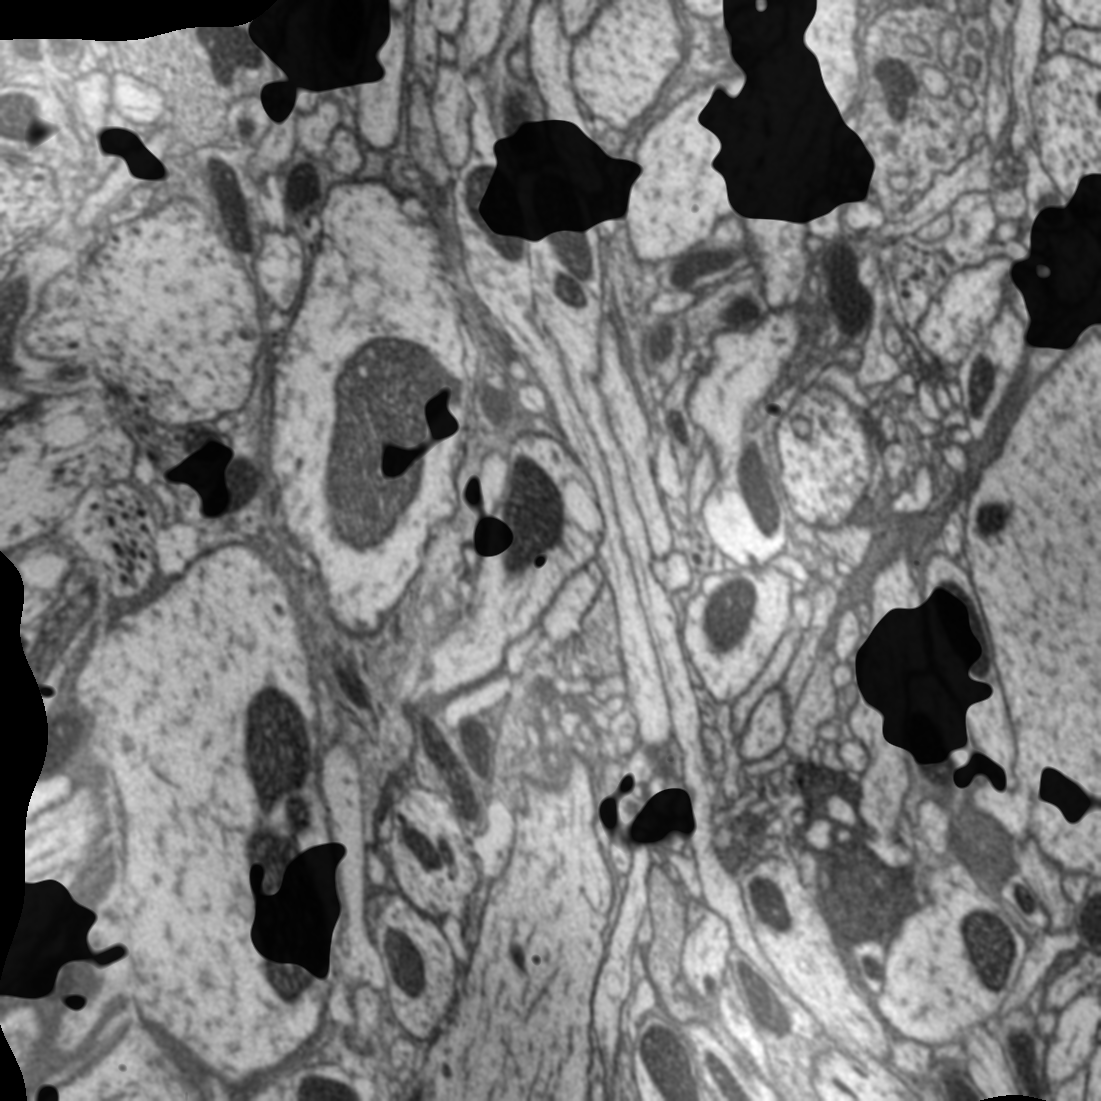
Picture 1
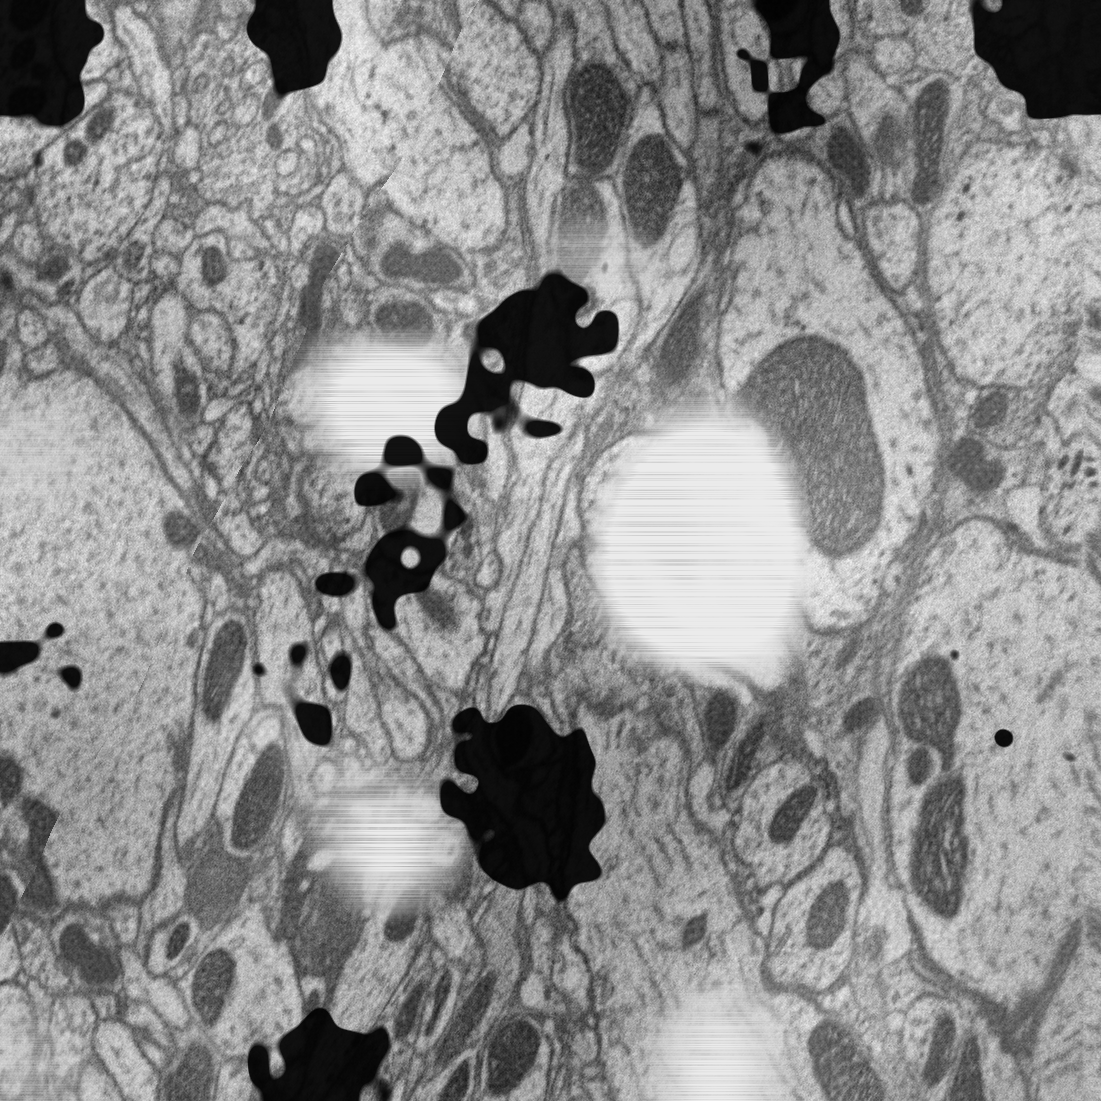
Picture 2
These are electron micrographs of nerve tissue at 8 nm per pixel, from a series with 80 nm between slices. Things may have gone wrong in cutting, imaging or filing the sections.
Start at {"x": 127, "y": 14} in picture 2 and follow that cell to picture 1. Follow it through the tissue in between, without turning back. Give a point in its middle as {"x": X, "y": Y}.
{"x": 1026, "y": 29}

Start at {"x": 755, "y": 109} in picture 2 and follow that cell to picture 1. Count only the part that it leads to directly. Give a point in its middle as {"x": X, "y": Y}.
{"x": 379, "y": 120}

